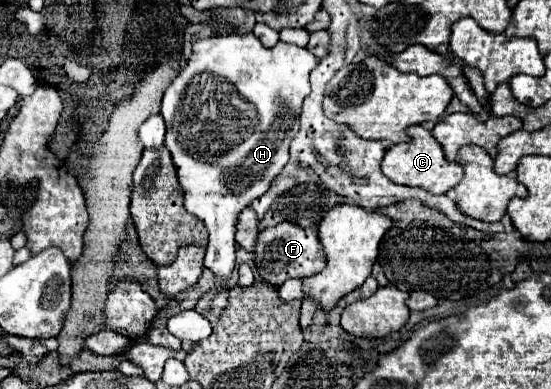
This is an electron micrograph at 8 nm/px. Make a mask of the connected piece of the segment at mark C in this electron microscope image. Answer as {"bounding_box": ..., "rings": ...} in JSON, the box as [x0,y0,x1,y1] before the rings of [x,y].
{"bounding_box":[381,126,463,194],"rings":[[[411,126],[407,128],[407,134],[411,136],[411,142],[391,146],[385,152],[385,158],[381,162],[381,170],[389,180],[393,180],[395,184],[427,188],[429,192],[435,192],[435,194],[445,194],[447,190],[455,188],[459,180],[463,180],[463,166],[457,162],[449,162],[445,158],[441,144],[435,140],[435,136],[431,136],[427,128]]]}

